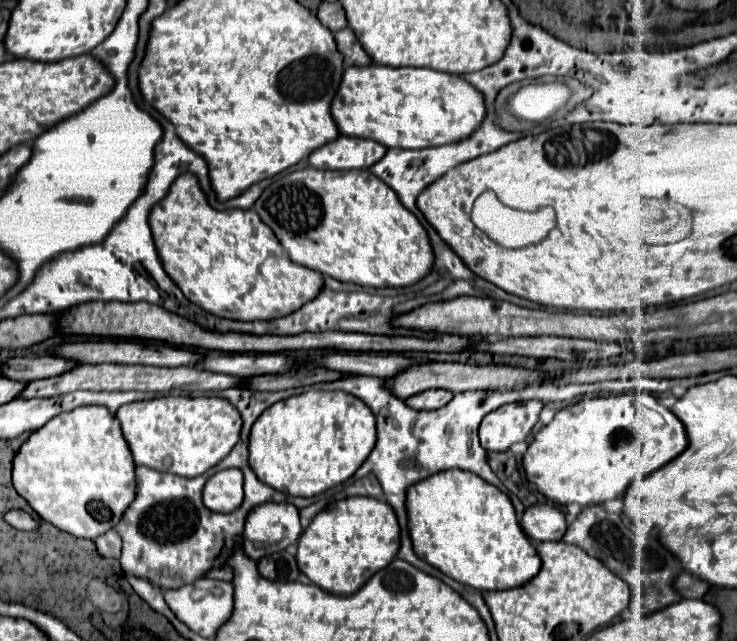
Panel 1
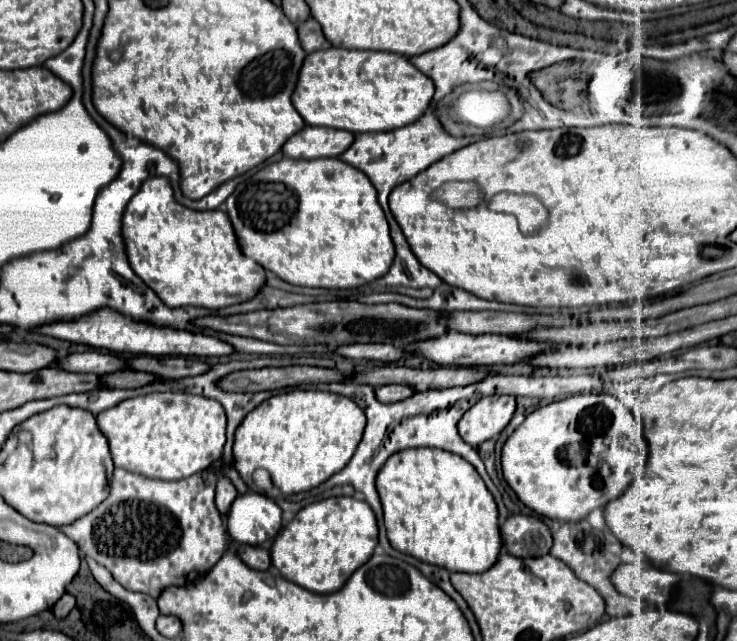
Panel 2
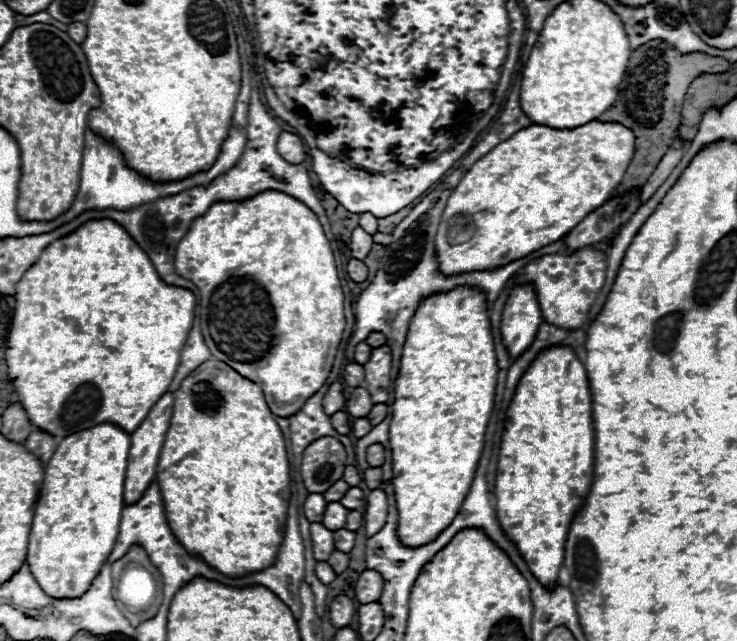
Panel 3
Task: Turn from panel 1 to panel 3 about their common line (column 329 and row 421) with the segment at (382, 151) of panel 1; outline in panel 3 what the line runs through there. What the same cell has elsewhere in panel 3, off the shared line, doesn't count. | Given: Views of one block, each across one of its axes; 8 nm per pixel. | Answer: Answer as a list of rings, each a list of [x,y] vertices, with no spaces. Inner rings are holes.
[[[164,394],[160,398],[160,402],[156,402],[156,406],[150,410],[150,414],[144,418],[144,422],[136,428],[136,432],[130,436],[130,458],[128,458],[128,470],[126,470],[126,478],[124,478],[124,504],[132,506],[136,504],[142,494],[148,490],[150,482],[156,476],[156,464],[158,464],[158,454],[162,450],[162,442],[166,436],[166,430],[170,426],[170,414],[172,414],[172,406],[174,406],[174,398],[172,394]]]

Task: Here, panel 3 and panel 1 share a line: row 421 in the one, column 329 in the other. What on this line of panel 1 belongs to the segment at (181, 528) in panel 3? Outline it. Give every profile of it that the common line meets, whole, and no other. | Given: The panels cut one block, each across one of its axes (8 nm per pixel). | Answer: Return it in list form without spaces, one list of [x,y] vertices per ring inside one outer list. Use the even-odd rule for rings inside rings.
[[[296,170],[274,180],[254,210],[274,228],[290,260],[340,282],[406,288],[432,272],[434,248],[426,228],[400,204],[396,192],[368,170]]]

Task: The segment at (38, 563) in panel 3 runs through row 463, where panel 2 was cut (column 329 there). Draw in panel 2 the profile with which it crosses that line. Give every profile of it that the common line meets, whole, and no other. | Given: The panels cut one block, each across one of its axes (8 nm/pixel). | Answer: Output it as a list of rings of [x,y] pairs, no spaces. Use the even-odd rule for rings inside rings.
[[[328,48],[306,56],[292,104],[310,126],[328,126],[357,134],[388,132],[414,124],[428,110],[432,96],[432,80],[400,54]]]

